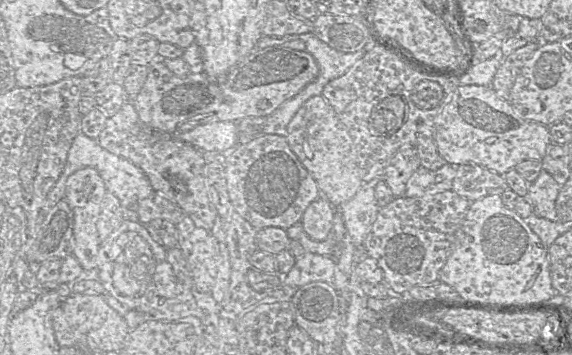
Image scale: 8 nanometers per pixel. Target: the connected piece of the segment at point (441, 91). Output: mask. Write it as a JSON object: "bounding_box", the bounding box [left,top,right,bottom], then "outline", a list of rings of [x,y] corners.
{"bounding_box":[321,45,459,183],"outline":[[[375,45],[342,76],[328,82],[321,95],[333,107],[351,135],[357,151],[360,176],[365,183],[377,176],[383,177],[392,157],[404,146],[417,149],[421,166],[424,168],[435,171],[446,163],[435,143],[434,122],[456,86],[459,86],[458,83],[451,79],[417,72],[395,54]]]}

